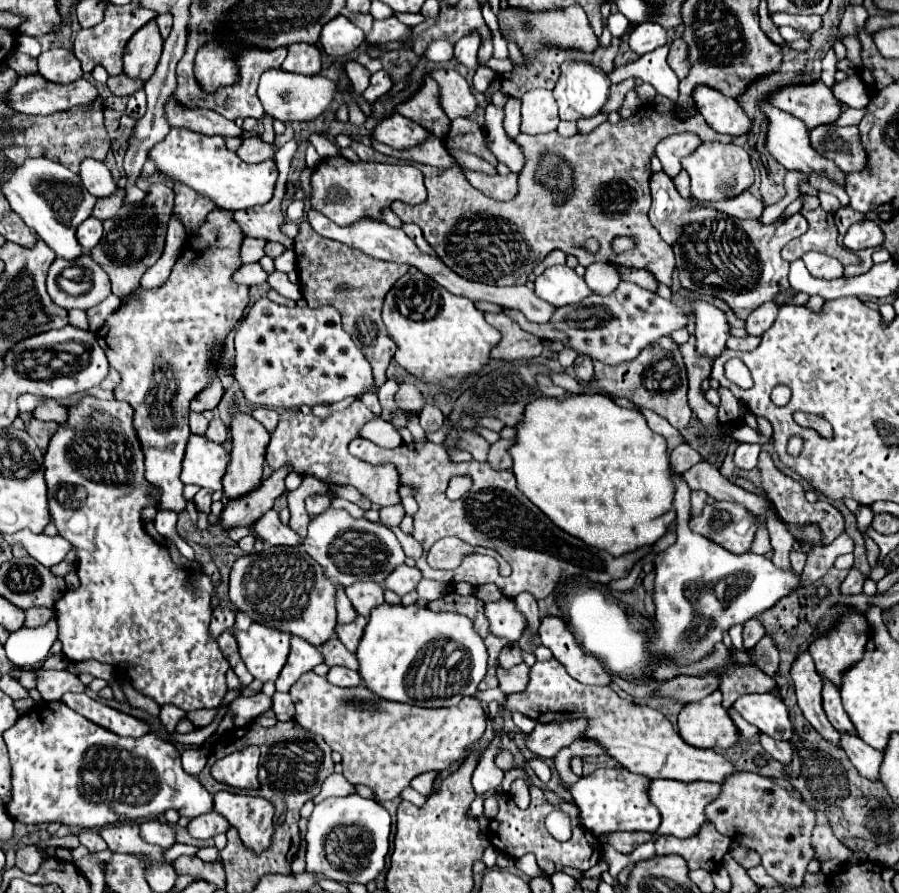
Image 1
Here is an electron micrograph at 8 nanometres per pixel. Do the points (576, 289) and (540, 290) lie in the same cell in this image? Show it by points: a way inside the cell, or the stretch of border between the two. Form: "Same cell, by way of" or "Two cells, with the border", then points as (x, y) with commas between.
Same cell, by way of (569, 287)

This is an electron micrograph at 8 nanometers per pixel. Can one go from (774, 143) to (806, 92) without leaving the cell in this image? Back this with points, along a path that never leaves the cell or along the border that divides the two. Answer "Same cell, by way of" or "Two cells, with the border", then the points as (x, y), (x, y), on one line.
Two cells, with the border (768, 100), (771, 105), (803, 121), (808, 129)

